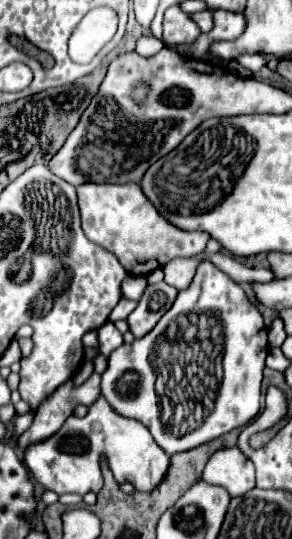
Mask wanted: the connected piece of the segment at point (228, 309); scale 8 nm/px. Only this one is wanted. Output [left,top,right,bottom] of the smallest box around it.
[102,260,268,454]

